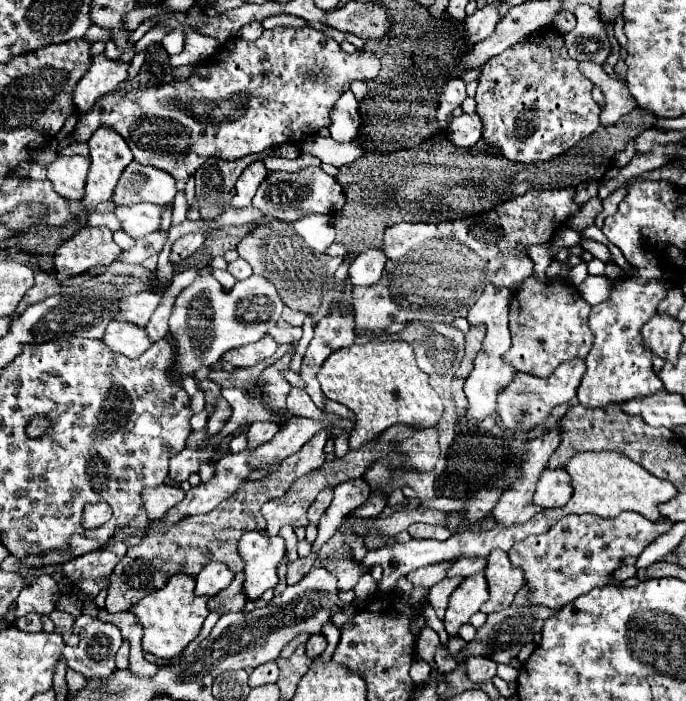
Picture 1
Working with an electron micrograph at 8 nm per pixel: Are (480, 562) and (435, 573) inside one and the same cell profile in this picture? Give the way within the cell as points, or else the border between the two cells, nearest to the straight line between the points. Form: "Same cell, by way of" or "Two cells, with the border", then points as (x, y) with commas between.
Two cells, with the border (447, 576), (449, 566), (452, 566), (454, 561)

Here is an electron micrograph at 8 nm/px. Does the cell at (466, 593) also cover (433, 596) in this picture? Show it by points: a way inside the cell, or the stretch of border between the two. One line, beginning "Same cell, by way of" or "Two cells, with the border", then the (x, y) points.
Two cells, with the border (443, 620), (449, 603), (449, 598), (451, 597), (451, 594), (464, 582), (464, 578)

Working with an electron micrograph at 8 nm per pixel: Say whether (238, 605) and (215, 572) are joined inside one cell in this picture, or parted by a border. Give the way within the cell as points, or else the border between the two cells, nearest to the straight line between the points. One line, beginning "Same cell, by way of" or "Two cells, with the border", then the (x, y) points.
Two cells, with the border (209, 598), (215, 597), (224, 589), (227, 589), (230, 586), (230, 583), (232, 583), (235, 574)

